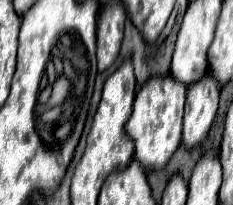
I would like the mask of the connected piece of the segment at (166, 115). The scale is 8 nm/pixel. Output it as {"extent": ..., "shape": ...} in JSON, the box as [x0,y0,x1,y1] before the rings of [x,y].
{"extent":[128,76,186,170],"shape":[[[170,76],[150,78],[134,98],[132,116],[128,120],[128,136],[134,140],[134,158],[146,170],[160,170],[166,166],[170,156],[180,146],[182,136],[182,114],[184,114],[186,86]]]}

